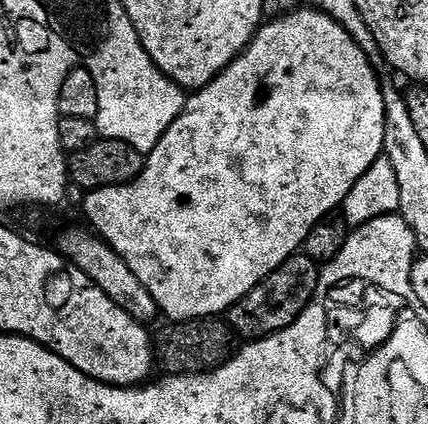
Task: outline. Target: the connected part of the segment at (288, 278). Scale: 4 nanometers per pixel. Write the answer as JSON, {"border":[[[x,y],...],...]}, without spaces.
{"border":[[[298,254],[286,264],[280,264],[261,284],[257,284],[238,304],[234,304],[227,313],[227,323],[238,337],[249,336],[250,341],[263,336],[274,336],[289,324],[294,324],[297,316],[307,305],[314,303],[317,284],[321,281],[321,268],[318,261]]]}

